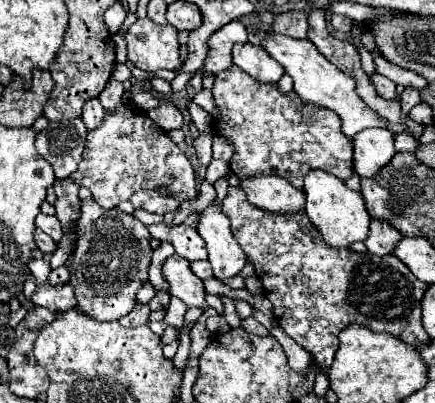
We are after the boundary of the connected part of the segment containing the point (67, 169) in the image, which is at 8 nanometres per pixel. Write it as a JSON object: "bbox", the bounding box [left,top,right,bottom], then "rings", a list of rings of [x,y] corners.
{"bbox":[35,119,87,179],"rings":[[[81,119],[73,121],[51,121],[45,131],[35,139],[35,147],[43,159],[47,159],[57,179],[69,177],[77,171],[85,149],[87,129]]]}

